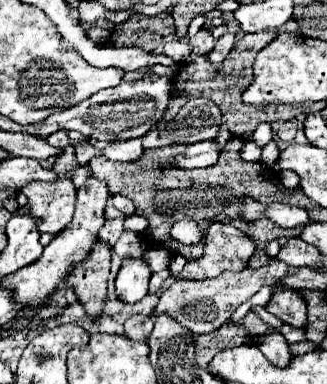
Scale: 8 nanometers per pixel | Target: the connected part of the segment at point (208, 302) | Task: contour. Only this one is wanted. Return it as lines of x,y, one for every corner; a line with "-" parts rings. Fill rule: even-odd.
270,259
262,269
250,269
250,267
246,267
244,271
222,273
220,277
206,279
206,281
186,281
186,279
180,279
180,281
172,283
162,293
162,297
160,297
160,301
158,301
156,309
154,309
154,315
170,313
178,323
182,323
188,331
192,331
196,335
212,333
212,331
216,331
218,327
222,327
230,319
230,315
234,313
236,307
240,307
250,297
254,297
258,293
258,289
260,289
262,283
276,285
276,283
280,283
280,277
284,277
284,265
282,263
274,263
-
276,265
278,265
278,273
276,273
274,281
270,281
266,269
270,269
270,267
276,269

